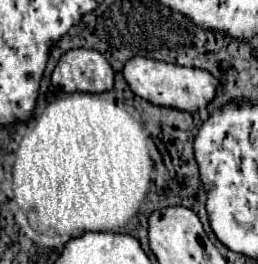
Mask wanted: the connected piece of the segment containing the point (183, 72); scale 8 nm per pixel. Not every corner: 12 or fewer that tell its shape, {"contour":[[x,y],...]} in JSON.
{"contour":[[135,56],[129,88],[151,104],[205,108],[219,82],[199,68]]}

